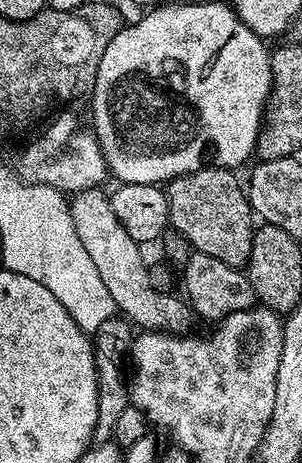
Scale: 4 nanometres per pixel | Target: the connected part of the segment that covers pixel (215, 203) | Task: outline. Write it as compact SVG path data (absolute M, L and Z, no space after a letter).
M215 164L189 174L177 174L166 186L168 220L171 229L183 237L195 253L214 256L214 260L222 260L222 264L244 268L252 247L254 213L245 187L232 174L235 173L231 169Z

